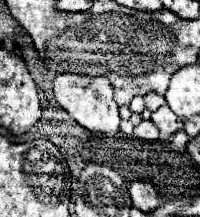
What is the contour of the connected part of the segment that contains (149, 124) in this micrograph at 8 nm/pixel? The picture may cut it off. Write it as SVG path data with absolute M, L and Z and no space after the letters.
M143 119L137 127L135 127L135 133L133 133L135 139L143 139L143 141L155 141L159 139L159 131L155 127L155 123L151 119Z

